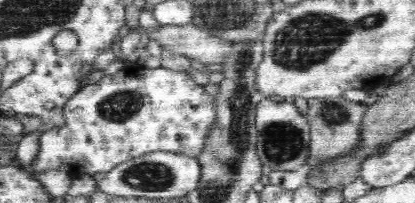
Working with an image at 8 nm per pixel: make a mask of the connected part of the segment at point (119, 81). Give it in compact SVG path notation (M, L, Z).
M138 65L137 69L123 68L114 75L104 75L96 84L84 84L64 105L64 126L40 136L38 155L27 169L35 175L44 170L64 170L75 179L82 174L107 173L122 162L157 150L195 158L203 151L208 131L215 124L216 111L212 96L190 78L186 71L176 72L164 66L146 69Z

